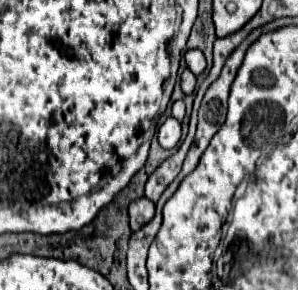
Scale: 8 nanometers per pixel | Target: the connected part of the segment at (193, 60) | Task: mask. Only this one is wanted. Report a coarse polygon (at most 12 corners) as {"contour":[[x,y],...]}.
{"contour":[[188,50],[184,60],[192,74],[202,74],[206,58],[200,50]]}

